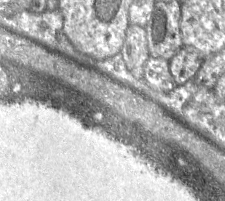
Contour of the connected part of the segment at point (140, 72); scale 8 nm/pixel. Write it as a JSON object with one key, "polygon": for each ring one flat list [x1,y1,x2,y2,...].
{"polygon":[[130,24,121,49,127,69,137,79,144,79,144,66,150,53,144,27]]}

